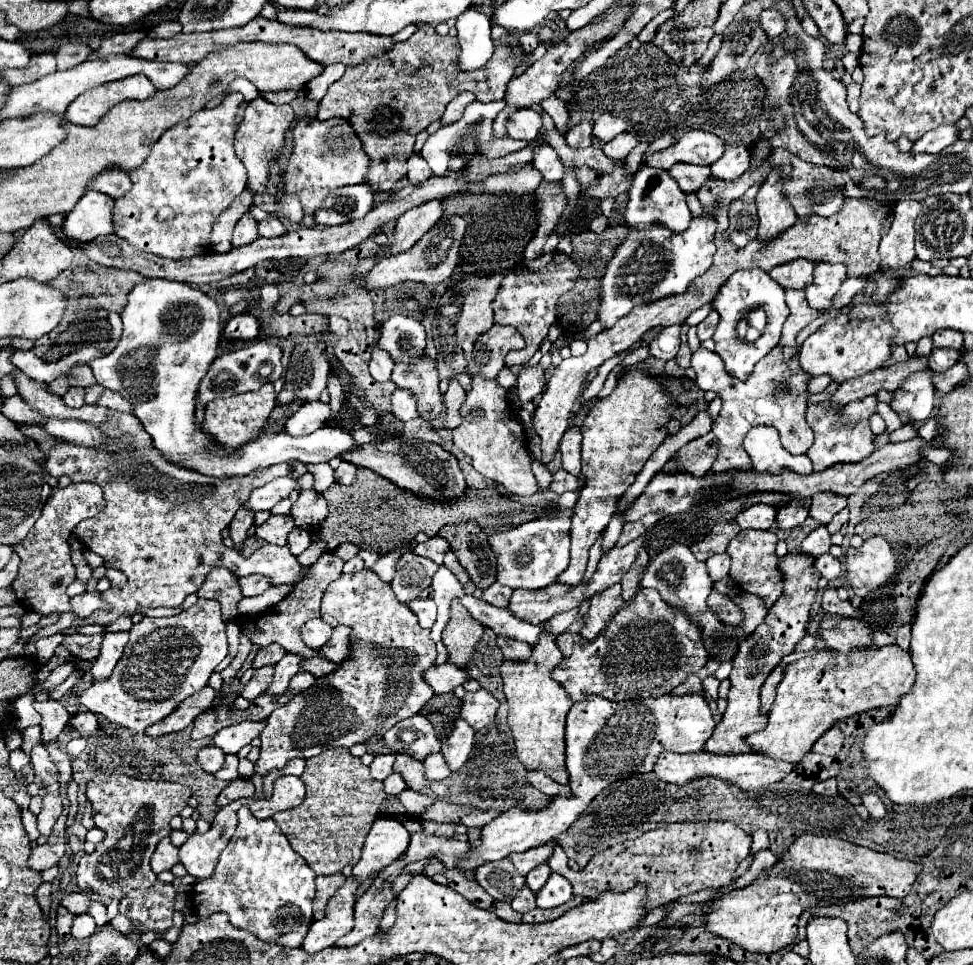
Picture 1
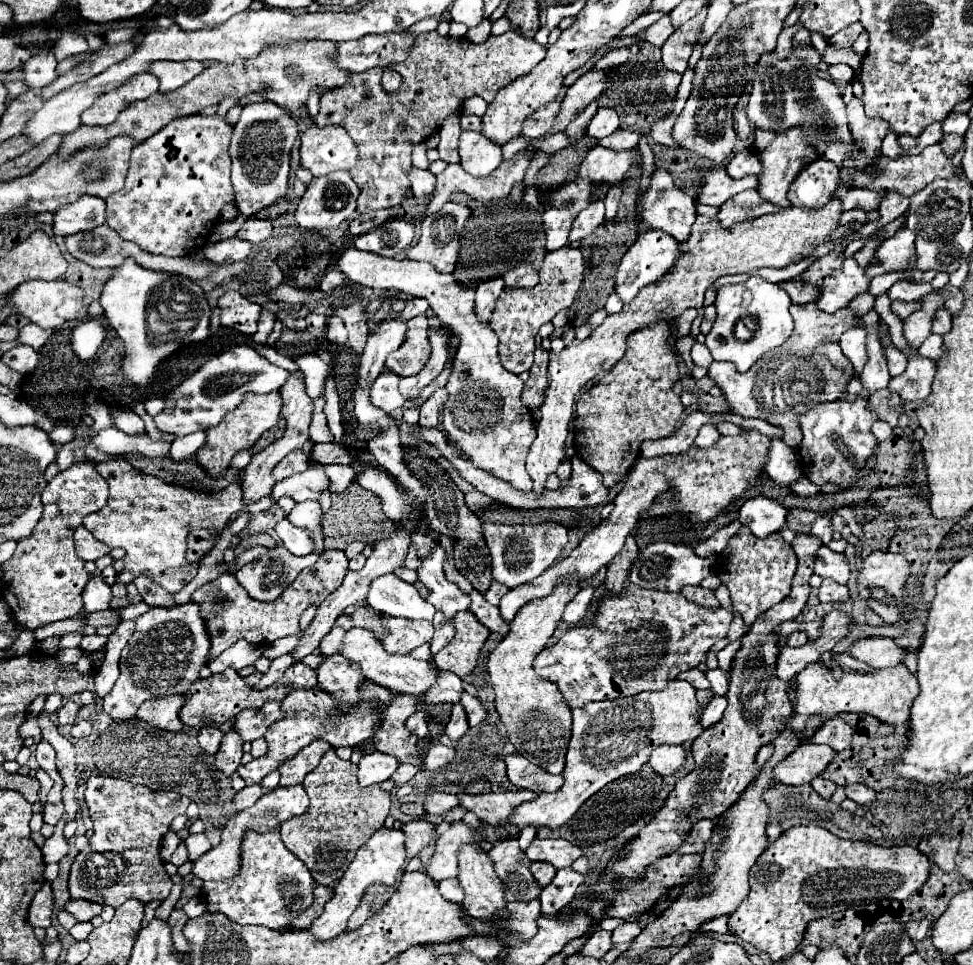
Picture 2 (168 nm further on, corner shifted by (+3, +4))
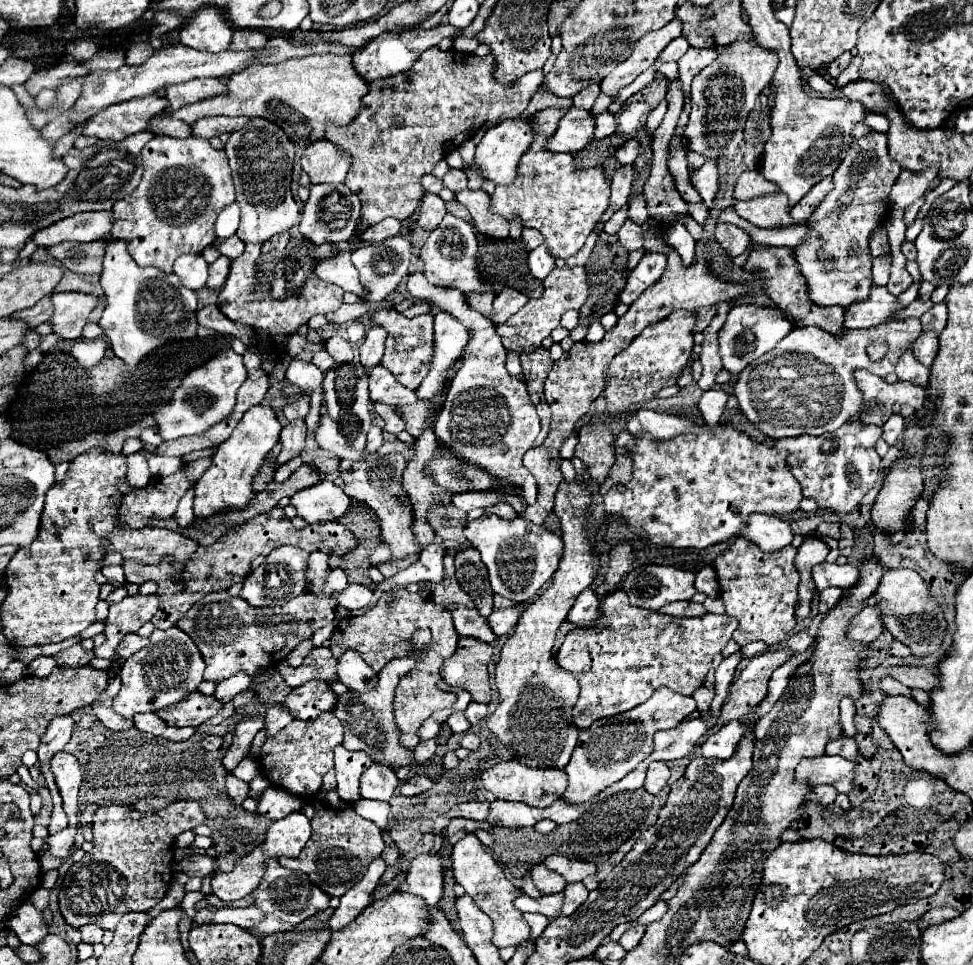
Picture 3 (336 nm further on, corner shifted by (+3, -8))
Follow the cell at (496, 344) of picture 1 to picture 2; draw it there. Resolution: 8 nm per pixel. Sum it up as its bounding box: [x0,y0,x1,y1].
[475,278,503,322]

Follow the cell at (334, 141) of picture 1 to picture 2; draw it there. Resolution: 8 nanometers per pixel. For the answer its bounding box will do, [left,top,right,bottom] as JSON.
[301,126,357,176]

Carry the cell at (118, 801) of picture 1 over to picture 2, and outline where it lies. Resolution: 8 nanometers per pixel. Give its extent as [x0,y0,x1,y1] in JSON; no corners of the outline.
[71,776,189,908]

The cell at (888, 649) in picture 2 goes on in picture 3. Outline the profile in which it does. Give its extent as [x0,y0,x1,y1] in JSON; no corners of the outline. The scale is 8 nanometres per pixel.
[889,666,939,692]

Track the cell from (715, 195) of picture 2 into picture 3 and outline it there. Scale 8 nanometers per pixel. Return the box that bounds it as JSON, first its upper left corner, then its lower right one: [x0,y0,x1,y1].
[733,192,799,230]

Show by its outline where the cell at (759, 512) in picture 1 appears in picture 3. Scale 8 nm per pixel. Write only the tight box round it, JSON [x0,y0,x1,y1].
[743,514,793,552]

